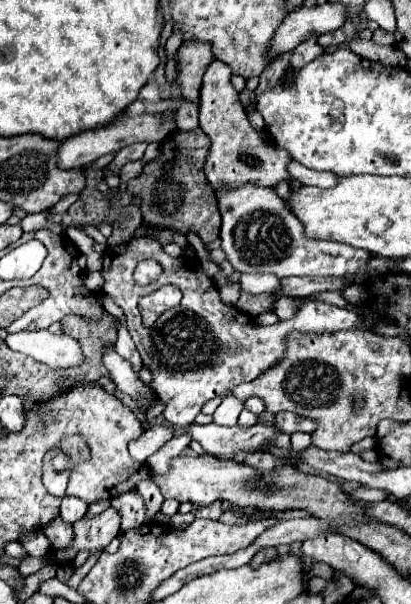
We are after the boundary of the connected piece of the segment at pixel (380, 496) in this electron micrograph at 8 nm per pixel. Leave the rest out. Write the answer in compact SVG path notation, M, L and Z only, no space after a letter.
M359 487L355 493L351 493L351 499L355 501L365 501L365 503L373 503L373 501L385 501L391 493L383 491L383 489L369 489L369 487Z

